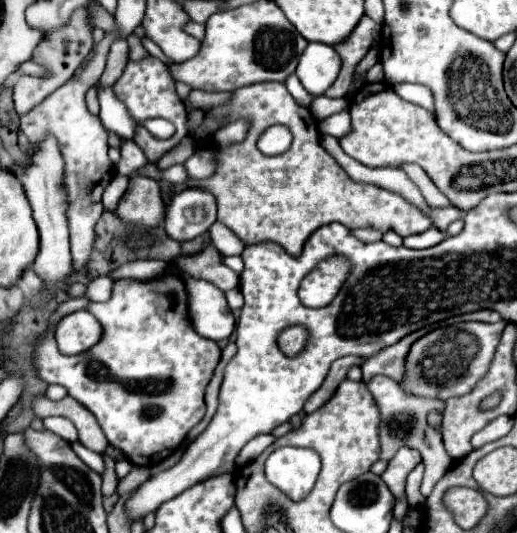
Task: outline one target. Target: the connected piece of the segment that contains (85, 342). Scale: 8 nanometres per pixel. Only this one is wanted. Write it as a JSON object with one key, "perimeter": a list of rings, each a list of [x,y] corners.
{"perimeter":[[[86,310],[64,316],[56,324],[56,342],[62,354],[80,354],[102,338],[102,326]]]}

